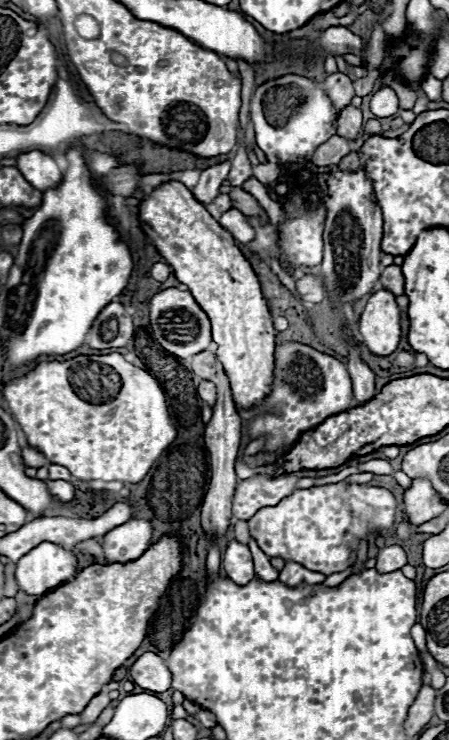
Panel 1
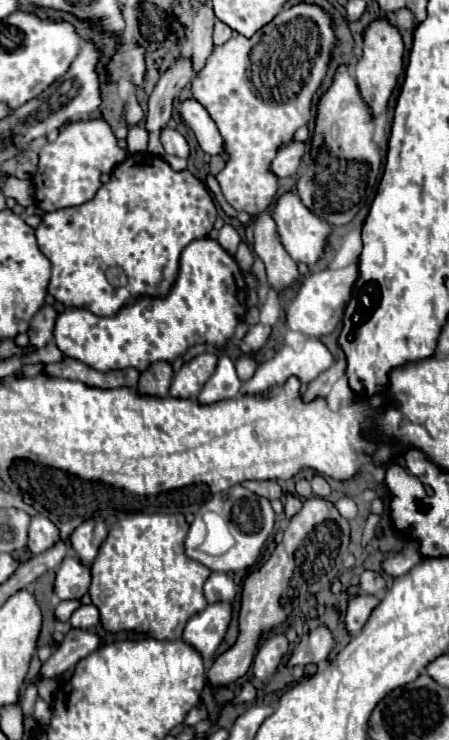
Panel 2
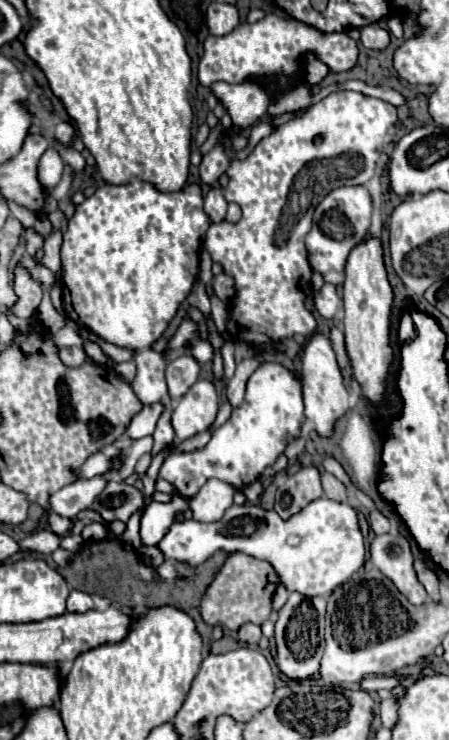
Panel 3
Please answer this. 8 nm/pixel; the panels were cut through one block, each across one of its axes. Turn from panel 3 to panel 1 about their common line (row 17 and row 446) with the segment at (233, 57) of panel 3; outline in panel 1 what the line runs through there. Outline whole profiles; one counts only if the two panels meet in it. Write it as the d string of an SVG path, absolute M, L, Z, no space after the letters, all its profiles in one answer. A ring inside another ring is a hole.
M284 342L276 348L276 376L272 382L272 392L264 400L266 414L258 414L248 424L250 438L266 436L268 442L264 444L266 452L274 452L280 446L292 446L302 432L318 426L328 416L344 412L352 404L352 380L348 376L346 366L322 354L306 344L298 342ZM276 410L276 414L272 414Z

